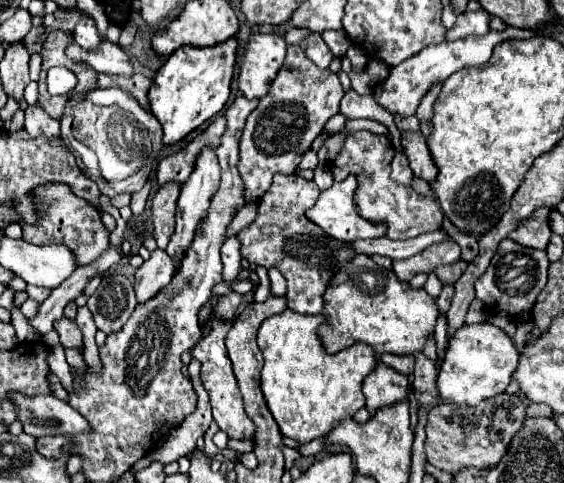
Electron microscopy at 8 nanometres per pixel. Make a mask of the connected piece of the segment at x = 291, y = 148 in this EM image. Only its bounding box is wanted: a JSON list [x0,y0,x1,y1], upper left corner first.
[238,44,344,200]

